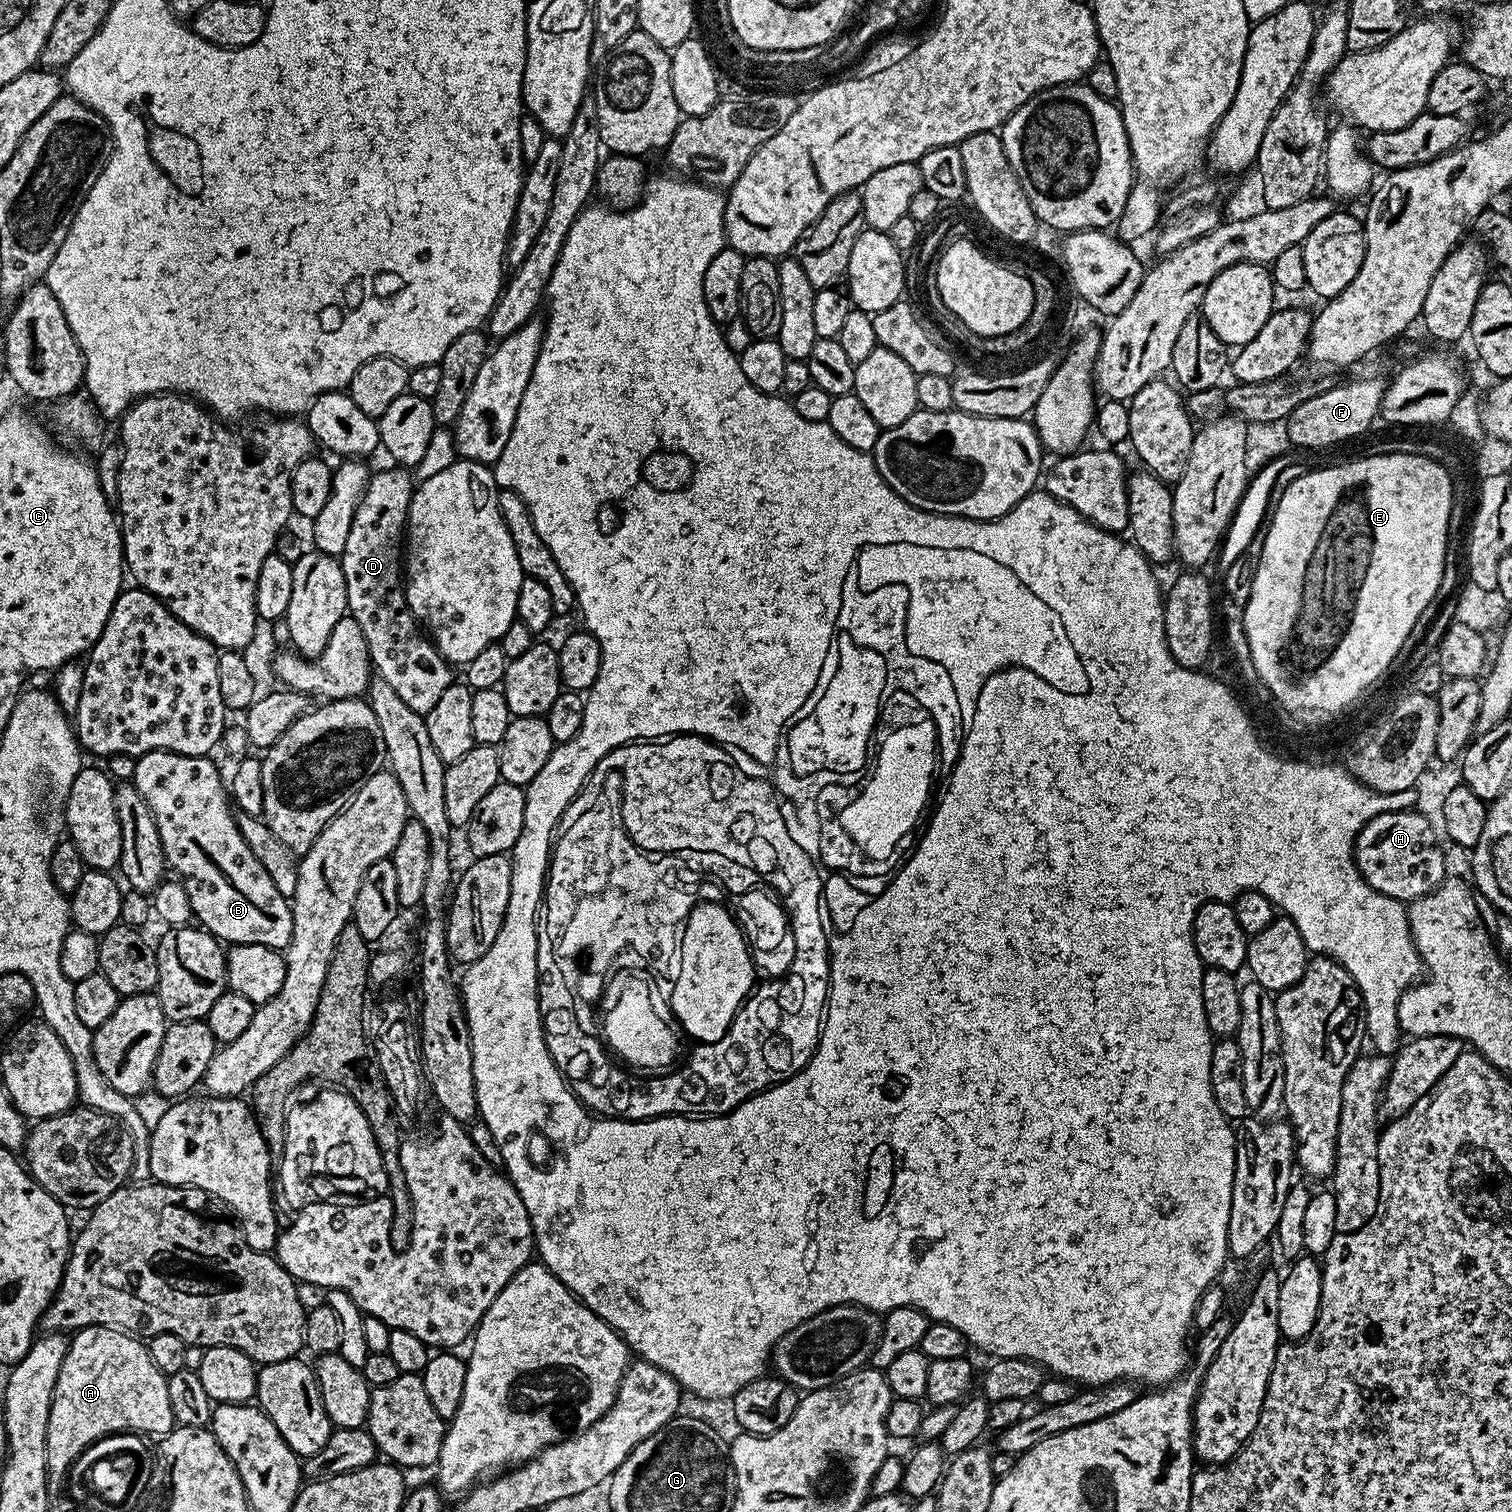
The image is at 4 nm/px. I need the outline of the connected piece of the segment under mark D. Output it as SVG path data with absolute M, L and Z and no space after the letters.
M388 467L392 468L386 469L385 472L373 471L369 475L366 490L360 494L360 501L354 510L354 522L350 522L350 538L346 538L346 550L338 559L342 574L346 578L348 612L356 619L358 626L362 626L362 634L366 634L368 656L372 659L375 675L390 682L398 698L402 698L402 702L406 702L410 710L426 714L434 706L434 702L438 702L438 698L442 698L442 694L454 683L454 668L440 655L436 645L425 635L416 617L406 607L402 583L402 545L406 540L414 480L404 473L407 471L399 467Z

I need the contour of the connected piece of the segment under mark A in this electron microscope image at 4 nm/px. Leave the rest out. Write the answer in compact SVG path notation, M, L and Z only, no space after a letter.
M102 1326L81 1328L75 1333L69 1339L66 1362L62 1362L50 1406L46 1434L49 1497L65 1495L72 1463L105 1436L153 1432L156 1438L162 1438L171 1432L174 1419L167 1384L168 1377L154 1366L143 1339Z

